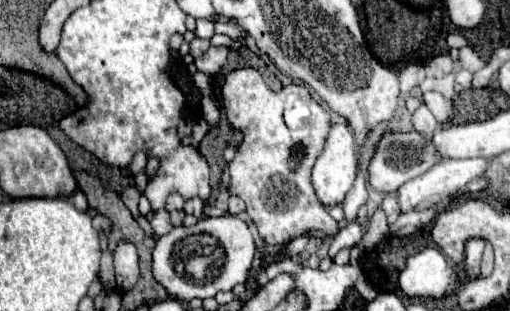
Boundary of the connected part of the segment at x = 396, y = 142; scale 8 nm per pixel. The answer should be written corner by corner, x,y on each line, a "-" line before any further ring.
420,131
384,133
368,165
368,181
380,193
398,193
398,187
402,187
402,183
426,173
440,159
442,157
438,151
434,151
434,143
430,143
430,135
424,135

